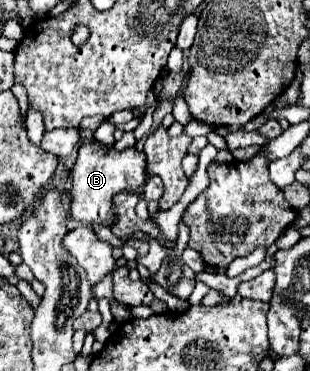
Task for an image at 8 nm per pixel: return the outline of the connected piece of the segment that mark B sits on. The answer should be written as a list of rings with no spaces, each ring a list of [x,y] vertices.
[[[97,140],[93,142],[83,142],[79,148],[77,162],[71,170],[71,194],[73,202],[69,208],[69,214],[73,220],[79,220],[87,226],[91,224],[107,224],[111,226],[115,220],[115,210],[111,204],[113,194],[121,190],[131,190],[135,192],[145,180],[145,154],[137,148],[125,148],[125,150],[115,150],[113,146],[105,146]]]

